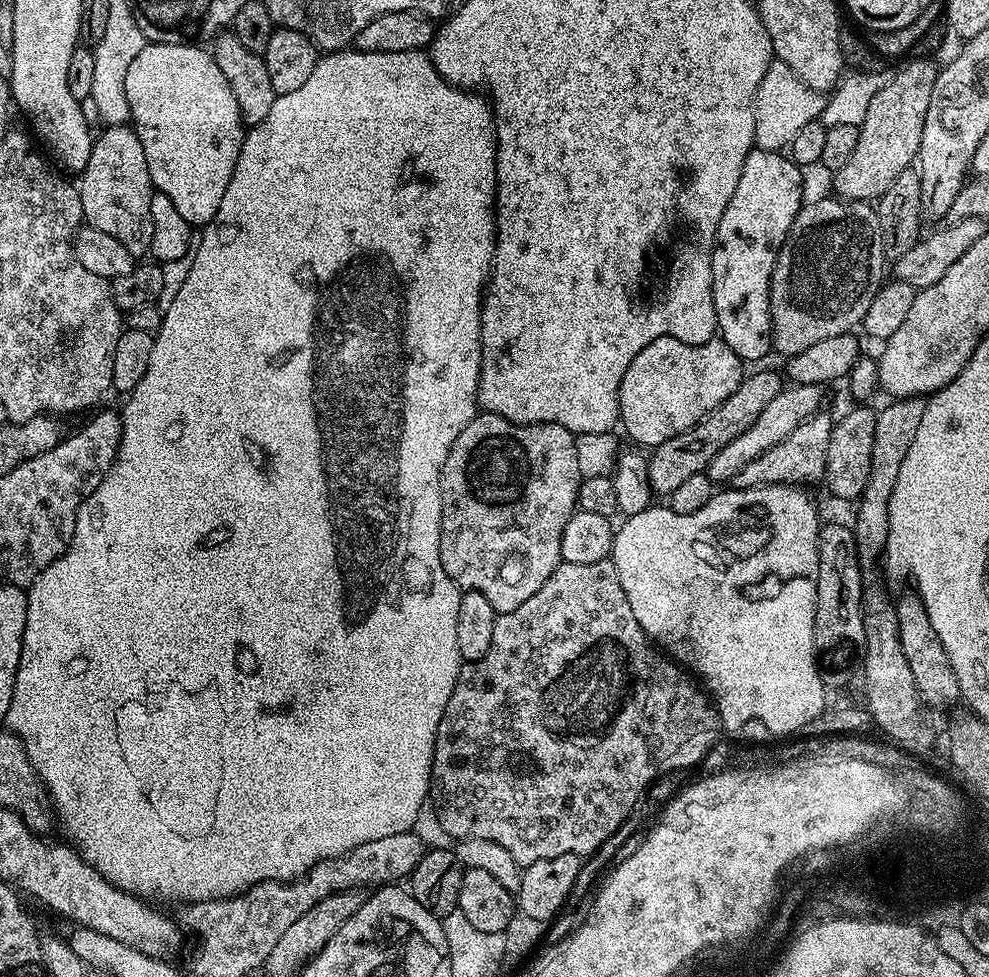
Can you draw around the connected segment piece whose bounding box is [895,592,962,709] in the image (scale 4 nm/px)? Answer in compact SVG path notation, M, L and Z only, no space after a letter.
M910 592L895 601L896 617L899 622L899 640L903 653L910 662L910 670L918 686L920 699L927 707L948 708L961 701L960 679L949 662L949 656L941 640L930 626L929 615L925 612L924 602L919 593Z

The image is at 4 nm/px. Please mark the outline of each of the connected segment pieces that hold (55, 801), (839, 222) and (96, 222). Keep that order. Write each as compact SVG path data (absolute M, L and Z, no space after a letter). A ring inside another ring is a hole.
M341 50L341 51L339 51L339 52L334 52L334 53L331 53L331 54L324 54L324 55L321 55L321 56L320 56L320 57L319 57L319 59L317 59L317 62L316 62L316 65L315 65L315 66L314 66L314 70L313 70L313 73L312 73L312 74L310 74L310 78L308 78L308 79L307 79L307 81L306 81L306 82L305 82L305 83L303 83L303 85L302 85L302 86L301 86L301 87L299 87L299 88L298 88L298 90L295 90L295 91L291 91L291 92L289 92L289 93L288 93L288 94L282 94L282 95L280 95L280 96L279 96L279 95L277 95L277 97L276 97L276 101L275 101L275 102L274 102L274 106L270 106L270 114L266 114L266 118L262 118L262 122L258 122L258 123L257 123L257 124L254 124L254 125L251 125L251 127L249 127L249 128L248 128L248 129L247 129L247 131L245 131L245 133L244 133L244 141L243 141L243 142L242 142L242 146L241 146L241 147L240 147L240 153L239 153L239 154L238 154L238 162L237 162L237 163L236 163L236 165L235 165L235 166L234 166L234 174L233 174L233 175L232 175L232 177L231 177L231 178L230 178L230 186L226 186L226 194L222 194L222 206L218 206L218 214L214 214L214 218L213 218L213 219L212 219L212 220L211 220L211 221L210 221L210 223L209 223L209 224L206 224L206 225L203 225L203 228L202 228L202 231L201 231L201 232L204 232L204 233L202 233L202 234L201 234L201 236L200 236L200 233L199 233L199 236L198 236L198 243L197 243L197 244L196 244L196 245L195 245L195 248L194 248L194 251L193 251L193 252L192 252L192 253L191 253L191 256L190 256L190 261L191 261L191 260L192 260L192 265L190 265L190 266L189 266L189 268L188 268L188 273L186 273L186 274L185 274L185 276L184 276L184 281L182 281L182 282L181 282L181 284L180 284L180 289L178 289L178 290L177 290L177 292L176 292L176 293L174 293L174 294L173 294L173 296L172 296L172 301L170 301L170 302L169 302L169 304L168 304L168 309L166 309L166 310L165 310L165 312L164 312L164 321L162 321L162 322L161 322L161 324L160 324L160 333L159 333L159 332L158 332L158 331L157 331L157 332L156 332L156 333L155 333L155 336L154 336L154 339L153 339L153 342L152 342L152 349L151 349L151 350L150 350L150 366L149 366L149 367L148 367L148 369L147 369L147 370L146 370L146 374L142 374L142 382L138 382L138 386L134 386L134 390L133 390L133 391L132 391L132 392L131 392L131 394L130 394L130 395L129 395L129 396L128 396L128 397L127 397L127 399L125 399L125 400L128 400L128 401L126 401L126 402L125 402L125 404L124 404L124 408L123 408L123 407L122 407L122 442L121 442L121 443L120 443L120 449L119 449L119 450L118 450L118 454L117 454L117 455L116 455L116 462L115 462L115 464L113 464L113 466L112 466L112 469L110 469L110 470L109 470L109 471L108 471L108 473L107 473L107 474L106 474L106 478L105 478L105 479L104 479L104 480L103 480L103 481L102 481L102 483L101 483L101 484L100 484L100 485L98 485L98 487L97 487L97 488L96 488L96 489L95 489L95 490L94 490L94 491L93 491L93 492L91 492L91 494L90 494L90 495L89 495L89 496L87 496L87 497L86 497L86 498L85 498L85 500L84 500L84 501L83 501L83 502L82 502L82 506L81 506L81 507L80 507L80 509L79 509L79 510L78 510L78 514L77 514L77 515L76 515L76 525L75 525L75 526L74 526L74 534L73 534L73 535L72 535L72 541L70 541L70 542L69 542L69 544L68 544L68 551L66 551L66 552L64 552L64 553L62 553L62 554L61 554L61 556L60 556L60 557L59 557L59 558L58 558L58 559L57 559L57 560L56 560L56 561L54 561L54 563L52 563L52 564L51 564L51 565L50 565L50 566L46 566L46 570L42 570L42 574L38 574L38 578L37 578L37 579L36 579L36 580L35 580L35 581L34 581L34 582L33 582L33 583L32 583L32 584L30 584L30 585L27 585L27 588L26 588L26 591L27 591L27 593L28 593L28 605L27 605L27 606L26 606L26 630L25 630L25 631L24 631L24 633L23 633L23 634L22 634L22 654L21 654L21 655L20 655L20 661L19 661L19 662L18 662L18 674L17 674L17 675L16 675L16 681L15 681L15 682L14 682L14 698L10 698L10 710L9 710L9 711L8 711L8 713L7 713L7 714L6 714L6 718L5 718L5 719L4 719L4 721L3 721L3 723L4 723L4 724L5 724L5 725L6 725L6 728L7 728L7 731L9 731L9 732L12 732L12 733L14 733L14 734L15 734L15 735L16 735L16 737L18 737L18 738L19 738L19 740L22 740L22 741L24 741L24 752L25 752L25 753L26 753L26 754L27 754L27 756L28 756L28 761L30 761L30 762L31 762L31 763L32 763L32 765L33 765L33 766L34 766L34 770L35 770L35 771L36 771L36 772L37 772L37 773L38 773L38 774L39 774L39 775L40 775L40 782L41 782L41 784L43 784L43 785L44 785L44 787L45 787L45 789L46 789L46 791L47 791L47 793L48 793L48 795L49 795L49 797L50 797L50 804L51 804L51 807L52 807L52 808L53 808L53 809L54 809L54 812L55 812L55 815L56 815L56 816L57 816L57 817L58 817L58 820L59 820L59 823L60 823L60 820L61 820L61 822L62 822L62 823L64 823L64 828L65 828L65 830L66 830L66 831L68 831L68 832L69 832L69 834L70 834L70 835L72 835L72 840L73 840L73 841L72 841L72 840L71 840L71 843L72 843L72 844L73 844L73 845L74 845L74 847L75 847L75 849L76 849L76 851L77 851L77 852L79 852L79 853L80 853L80 855L81 855L81 856L83 856L83 857L84 857L84 861L85 861L85 862L87 862L87 864L90 864L90 865L92 865L92 867L93 867L93 868L96 868L96 869L98 869L98 870L99 870L99 871L100 871L100 873L101 873L101 874L103 874L103 875L104 875L104 876L105 876L105 877L106 877L106 878L107 878L107 880L109 880L109 881L110 881L110 883L112 883L112 884L115 884L115 885L116 885L116 887L117 887L117 888L122 888L122 889L124 889L124 891L125 891L125 892L130 892L130 893L133 893L133 894L135 894L135 895L137 895L137 896L139 896L139 897L141 897L141 898L153 898L153 897L152 897L152 896L161 896L161 898L162 898L162 899L164 899L164 900L181 900L181 902L182 902L182 903L181 903L181 905L184 905L184 906L187 906L187 905L189 905L189 904L197 904L197 903L198 903L198 902L206 902L206 901L207 901L207 900L221 900L221 899L222 899L222 898L226 898L226 897L227 897L227 896L236 896L236 895L238 895L238 893L239 893L239 892L245 892L245 890L246 890L246 889L247 889L247 888L253 888L253 886L255 886L255 884L261 884L261 883L262 883L262 882L266 882L266 881L267 881L267 880L279 880L279 881L281 881L281 882L287 882L287 881L290 881L290 880L296 880L296 879L297 879L297 878L298 878L298 877L300 877L300 876L301 876L301 875L302 875L302 873L304 873L304 872L305 872L305 871L306 871L306 870L310 870L310 866L314 866L314 865L315 865L315 864L317 864L317 863L318 863L318 862L322 862L322 861L323 861L323 860L325 860L325 859L326 859L326 858L334 858L334 857L335 857L335 856L341 856L341 855L342 855L342 854L346 854L346 853L347 853L347 852L349 852L349 851L350 851L350 850L354 850L354 846L362 846L362 842L374 842L374 838L390 838L390 834L402 834L402 833L403 833L403 832L410 832L410 831L413 831L413 829L415 829L415 828L416 828L416 827L417 827L417 826L416 826L416 825L415 825L415 824L416 824L416 819L418 819L418 818L419 818L419 816L420 816L420 811L422 811L422 810L423 810L423 808L426 808L426 801L427 801L427 800L428 800L428 799L429 799L429 796L430 796L430 789L431 789L431 787L432 787L432 755L433 755L433 754L434 754L434 746L435 746L435 745L436 745L436 731L437 731L437 730L438 730L438 722L442 722L442 714L443 714L443 713L444 713L444 707L445 707L445 706L446 706L446 702L450 702L450 694L451 694L451 693L452 693L452 691L453 691L453 690L454 690L454 686L455 686L455 685L456 685L456 683L457 683L457 682L458 682L458 674L459 674L459 673L460 673L460 670L461 670L461 667L462 667L462 661L461 661L461 658L460 658L460 651L459 651L459 650L458 650L458 602L459 602L459 601L460 601L460 597L461 597L461 595L462 595L462 592L461 592L461 589L460 589L460 588L458 588L458 587L457 587L457 586L456 586L456 584L455 584L455 582L454 582L454 581L452 581L452 580L451 580L451 579L450 579L450 578L449 578L449 577L448 577L448 576L447 576L447 574L446 574L446 570L444 570L444 569L443 569L443 568L442 568L442 561L441 561L441 559L440 559L440 557L439 557L439 538L440 538L440 519L441 519L441 518L442 518L442 502L441 502L441 501L440 501L440 496L439 496L439 480L440 480L440 471L441 471L441 470L442 470L442 466L443 466L443 465L444 465L444 460L445 460L445 458L446 458L446 457L447 457L447 456L448 456L448 450L449 450L449 449L450 449L450 448L452 448L452 447L453 447L453 446L454 446L454 442L455 442L455 441L456 441L456 439L457 439L457 438L458 438L458 434L462 434L462 430L466 430L466 426L467 426L467 425L468 425L468 423L469 423L469 422L470 422L470 421L471 421L471 420L473 420L473 419L474 419L474 418L475 418L475 417L476 417L476 416L477 416L477 415L478 415L478 401L477 401L477 398L476 398L476 391L477 391L477 390L478 390L478 386L479 386L479 385L480 385L480 365L481 365L481 364L483 364L483 363L484 363L484 341L483 341L483 339L482 339L482 337L481 337L481 334L480 334L480 309L481 309L481 307L482 307L482 305L483 305L483 303L484 303L484 290L485 290L485 287L486 287L486 285L487 285L487 282L488 282L488 277L489 277L489 275L490 275L490 273L491 273L491 271L492 271L492 258L493 258L493 256L495 256L495 255L496 255L496 117L495 117L495 115L494 115L494 113L493 113L493 111L492 111L492 106L491 106L491 103L489 103L489 101L488 101L488 100L487 100L487 99L485 99L485 97L484 97L484 96L483 96L483 95L481 95L481 93L480 93L480 92L479 92L479 91L476 91L476 90L465 90L465 89L463 89L463 88L461 88L461 87L459 87L459 86L457 86L457 85L454 85L454 84L449 84L449 83L448 83L448 81L447 81L447 80L445 80L445 79L444 79L444 77L443 77L443 76L440 76L440 75L439 75L439 74L438 74L438 70L437 70L437 69L436 69L436 67L435 67L435 66L434 66L434 65L432 65L432 57L431 57L431 55L429 55L429 53L428 53L428 52L427 52L427 51L424 51L424 50L421 50L421 51L419 51L419 52L362 52L362 51L359 51L359 50Z
M831 198L832 200L812 200L801 203L798 214L794 218L794 222L788 231L786 242L782 246L782 250L776 259L776 265L772 271L772 281L770 282L770 312L772 314L772 346L778 353L781 352L784 358L793 356L794 354L802 354L802 350L814 346L817 342L822 342L831 336L837 336L843 332L852 332L853 329L863 321L864 315L870 310L870 302L874 302L874 298L878 294L878 290L885 283L884 264L886 265L886 257L884 255L884 239L882 238L882 230L880 229L880 217L877 209L871 203L862 200L845 200L843 198Z
M108 126L103 130L101 136L99 133L93 139L90 162L86 162L78 176L83 223L122 242L132 256L144 258L151 253L154 238L154 222L150 222L150 198L154 189L146 166L146 150L142 150L142 142L131 126Z

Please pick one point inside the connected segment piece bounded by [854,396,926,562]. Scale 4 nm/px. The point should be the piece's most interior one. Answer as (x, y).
(897, 424)

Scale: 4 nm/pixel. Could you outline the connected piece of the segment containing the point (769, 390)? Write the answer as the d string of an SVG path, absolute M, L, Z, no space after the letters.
M756 372L745 375L744 381L710 414L706 414L690 430L682 430L682 434L674 434L666 442L662 442L657 448L651 449L648 456L648 473L650 474L650 486L657 497L668 496L676 492L687 480L692 480L696 475L703 473L708 463L722 450L722 446L733 438L738 438L742 430L746 430L766 410L766 402L772 401L782 391L780 376L776 372Z

